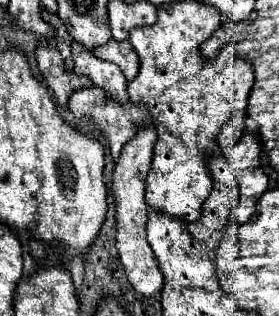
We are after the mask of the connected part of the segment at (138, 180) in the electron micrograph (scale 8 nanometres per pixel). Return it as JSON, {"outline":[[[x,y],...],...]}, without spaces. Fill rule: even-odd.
{"outline":[[[150,125],[148,129],[140,129],[140,135],[132,139],[132,143],[124,145],[124,151],[114,167],[112,177],[112,193],[116,197],[116,221],[118,221],[118,253],[122,267],[126,269],[128,281],[142,297],[158,297],[162,291],[162,273],[158,269],[158,261],[152,253],[150,243],[146,241],[146,221],[148,221],[148,205],[144,201],[146,175],[150,171],[152,155],[156,145],[156,131]]]}

